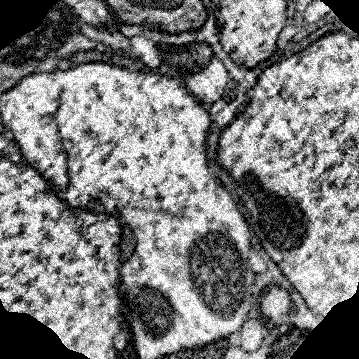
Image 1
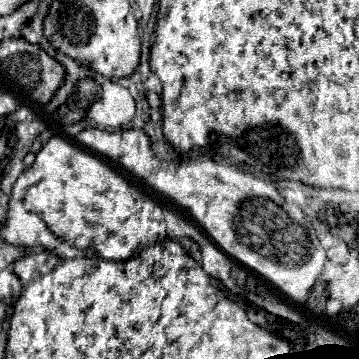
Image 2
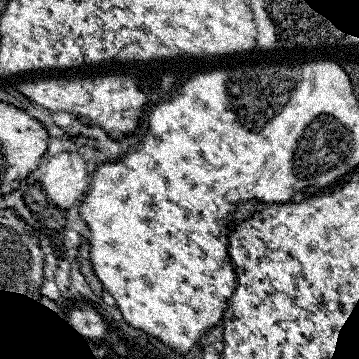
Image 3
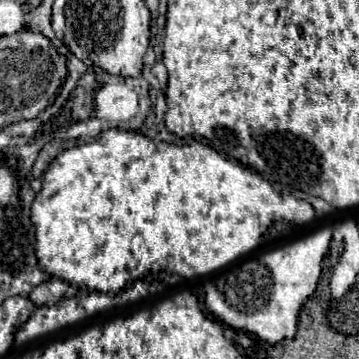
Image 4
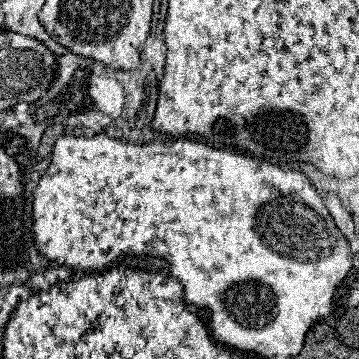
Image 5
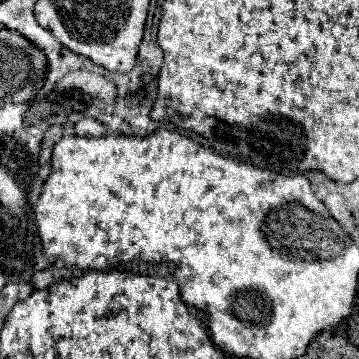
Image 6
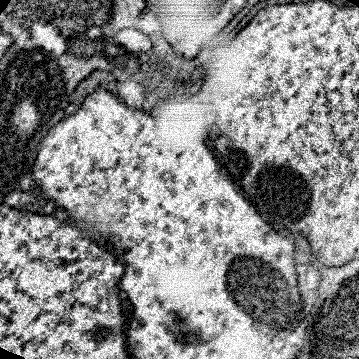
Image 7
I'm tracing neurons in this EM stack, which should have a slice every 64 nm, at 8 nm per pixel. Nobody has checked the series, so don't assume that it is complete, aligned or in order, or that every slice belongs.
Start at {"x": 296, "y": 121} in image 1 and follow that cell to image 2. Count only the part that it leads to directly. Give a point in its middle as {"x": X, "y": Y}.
{"x": 280, "y": 59}

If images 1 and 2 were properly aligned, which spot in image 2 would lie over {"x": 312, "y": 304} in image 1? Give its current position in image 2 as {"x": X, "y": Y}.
{"x": 354, "y": 187}

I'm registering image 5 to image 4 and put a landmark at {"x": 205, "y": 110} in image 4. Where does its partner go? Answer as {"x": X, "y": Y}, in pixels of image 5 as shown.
{"x": 204, "y": 105}

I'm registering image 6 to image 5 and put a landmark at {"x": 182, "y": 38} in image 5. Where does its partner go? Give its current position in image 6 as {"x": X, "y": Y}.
{"x": 181, "y": 38}

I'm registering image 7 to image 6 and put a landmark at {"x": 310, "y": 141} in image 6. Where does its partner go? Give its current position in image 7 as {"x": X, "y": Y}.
{"x": 312, "y": 211}

